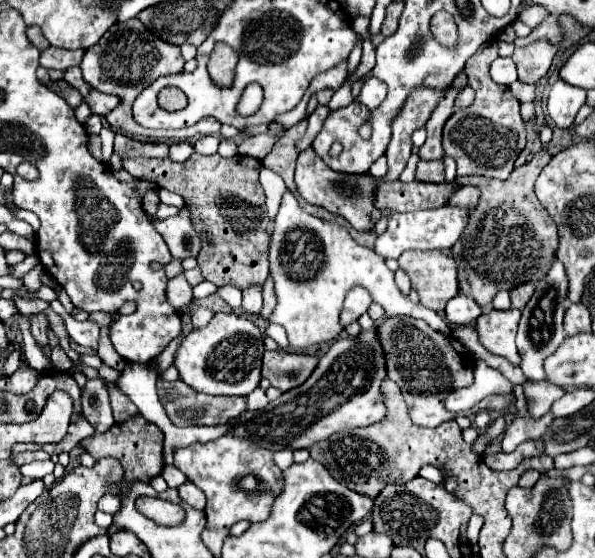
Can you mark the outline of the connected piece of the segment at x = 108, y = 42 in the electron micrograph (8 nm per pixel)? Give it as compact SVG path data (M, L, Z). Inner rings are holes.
M133 17L129 19L129 23L115 23L101 39L97 45L93 45L91 49L85 51L83 61L81 61L81 71L83 71L83 79L95 87L101 93L107 95L117 95L119 97L119 105L105 115L107 123L111 125L111 129L115 129L117 133L125 133L131 137L151 137L151 139L189 139L193 135L219 135L221 123L217 119L203 119L197 125L189 127L189 129L181 129L181 131L165 131L165 129L145 129L141 125L135 123L133 115L131 115L131 105L133 99L137 99L137 95L155 79L159 79L161 75L171 75L171 73L179 73L183 71L183 57L181 57L181 49L175 45L169 45L165 41L161 41L157 35L153 35L151 31L145 29L145 25Z

